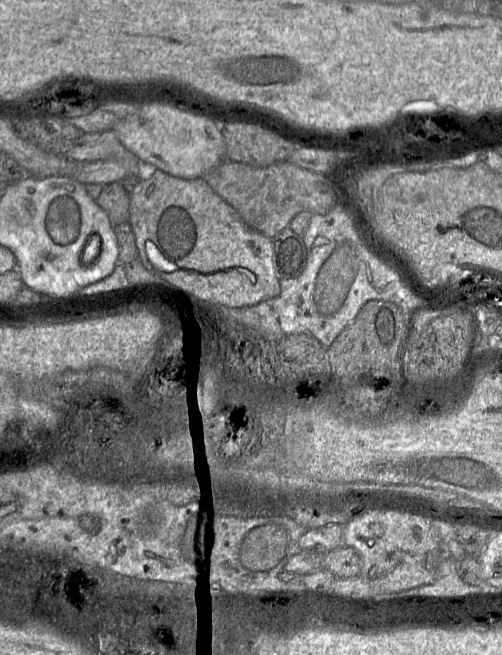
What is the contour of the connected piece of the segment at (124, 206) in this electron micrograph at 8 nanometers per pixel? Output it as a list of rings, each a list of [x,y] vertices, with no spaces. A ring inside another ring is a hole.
[[[119,182],[105,185],[96,203],[106,212],[112,227],[129,221],[130,196]]]

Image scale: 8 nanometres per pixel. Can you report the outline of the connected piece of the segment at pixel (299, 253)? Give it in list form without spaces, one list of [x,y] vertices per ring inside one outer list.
[[[286,227],[273,240],[273,263],[280,279],[297,277],[306,265],[306,247],[303,237]]]

